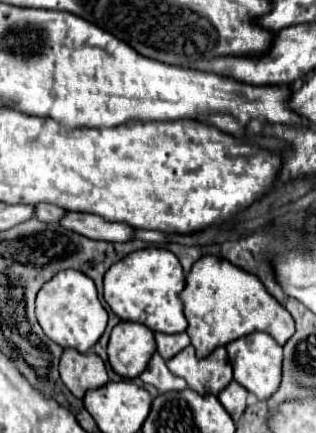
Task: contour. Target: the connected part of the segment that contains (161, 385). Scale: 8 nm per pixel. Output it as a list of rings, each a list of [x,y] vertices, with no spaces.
[[[154,353],[152,359],[148,361],[148,367],[146,371],[140,375],[140,379],[144,383],[150,383],[154,385],[158,391],[166,393],[166,391],[180,391],[180,389],[186,389],[186,381],[182,381],[182,377],[176,377],[174,373],[168,371],[166,367],[166,361]]]

